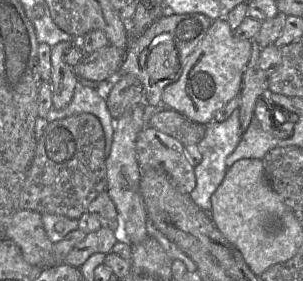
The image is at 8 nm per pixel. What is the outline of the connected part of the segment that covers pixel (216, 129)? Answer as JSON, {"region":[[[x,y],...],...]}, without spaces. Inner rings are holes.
{"region":[[[236,109],[226,121],[221,123],[210,122],[206,124],[205,136],[198,143],[198,149],[202,155],[202,160],[200,164],[194,167],[196,186],[189,196],[199,208],[210,214],[210,216],[212,210],[211,197],[226,175],[228,170],[226,159],[237,147],[242,134],[239,109]]]}

